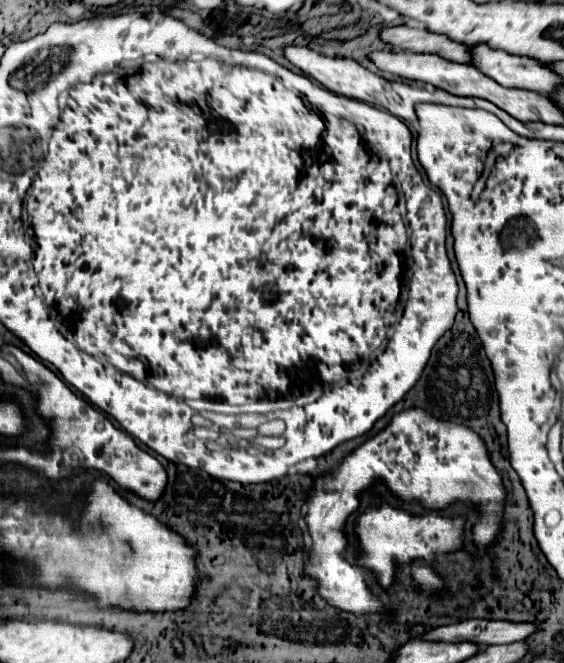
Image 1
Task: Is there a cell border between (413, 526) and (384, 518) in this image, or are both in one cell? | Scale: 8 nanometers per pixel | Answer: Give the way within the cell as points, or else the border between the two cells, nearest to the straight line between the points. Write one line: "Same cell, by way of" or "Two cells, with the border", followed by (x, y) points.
Same cell, by way of (400, 528)

